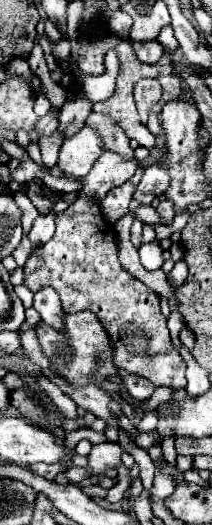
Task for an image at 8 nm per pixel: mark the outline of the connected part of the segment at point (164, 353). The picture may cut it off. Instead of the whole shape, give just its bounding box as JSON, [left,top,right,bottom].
[24,150,186,388]

